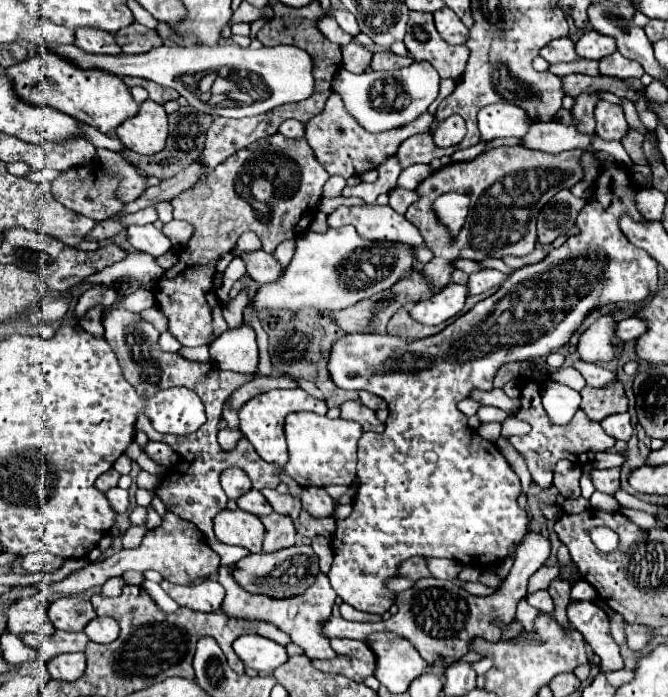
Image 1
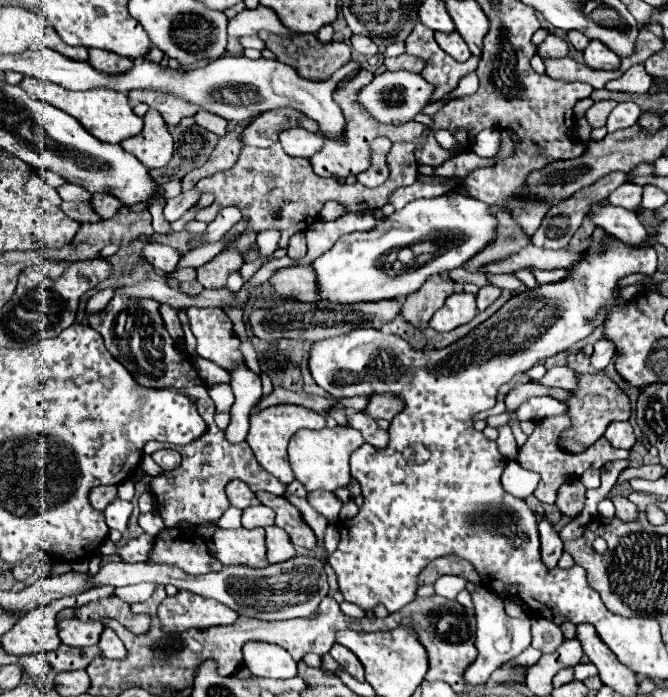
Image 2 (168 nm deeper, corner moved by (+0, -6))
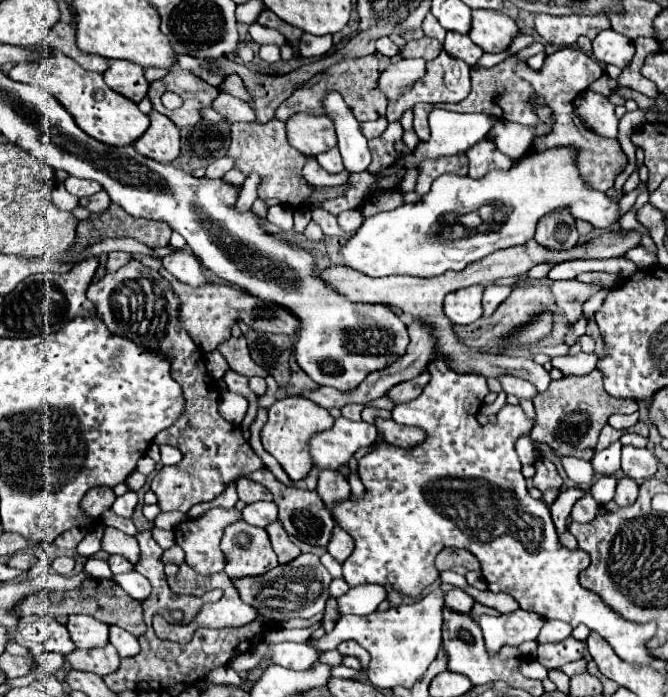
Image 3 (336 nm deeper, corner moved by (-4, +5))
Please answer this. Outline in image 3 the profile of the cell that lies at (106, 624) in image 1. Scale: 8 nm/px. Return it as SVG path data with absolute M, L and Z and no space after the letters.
M111 625L111 629L109 629L109 643L117 649L119 657L133 657L139 653L137 637L117 625Z

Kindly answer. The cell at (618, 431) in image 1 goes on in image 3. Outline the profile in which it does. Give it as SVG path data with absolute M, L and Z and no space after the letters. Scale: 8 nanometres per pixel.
M631 413L631 415L611 415L609 417L609 425L615 427L615 429L627 431L627 429L631 429L637 423L637 419L639 419L637 413Z

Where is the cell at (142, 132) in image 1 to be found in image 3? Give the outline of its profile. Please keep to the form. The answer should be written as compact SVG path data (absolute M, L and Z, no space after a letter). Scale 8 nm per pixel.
M155 109L149 113L149 119L149 129L133 143L133 147L159 163L171 163L179 155L181 147L179 127Z

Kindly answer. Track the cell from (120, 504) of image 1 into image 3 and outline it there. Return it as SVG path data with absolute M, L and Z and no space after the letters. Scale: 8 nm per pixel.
M127 491L125 495L115 499L115 503L111 505L111 511L115 515L119 515L119 517L131 517L135 505L137 505L137 493L135 491Z

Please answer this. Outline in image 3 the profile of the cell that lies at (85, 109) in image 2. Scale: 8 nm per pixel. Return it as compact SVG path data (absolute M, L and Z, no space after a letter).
M55 53L37 63L35 83L43 91L49 91L57 101L61 101L63 107L73 113L75 123L87 135L91 135L97 141L103 141L107 145L131 145L149 127L149 117L145 113L141 113L139 107L131 99L109 89L107 83L103 81L101 73L79 67L75 61L71 61L63 53Z

